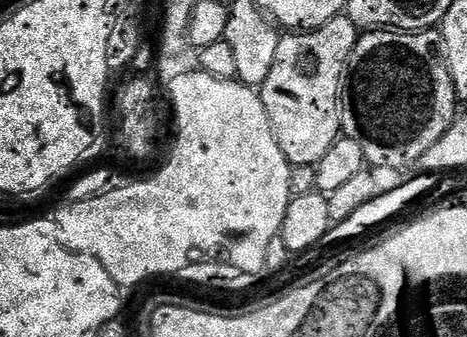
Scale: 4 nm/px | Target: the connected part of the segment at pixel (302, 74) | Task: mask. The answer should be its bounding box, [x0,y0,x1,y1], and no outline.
[259,17,358,166]

